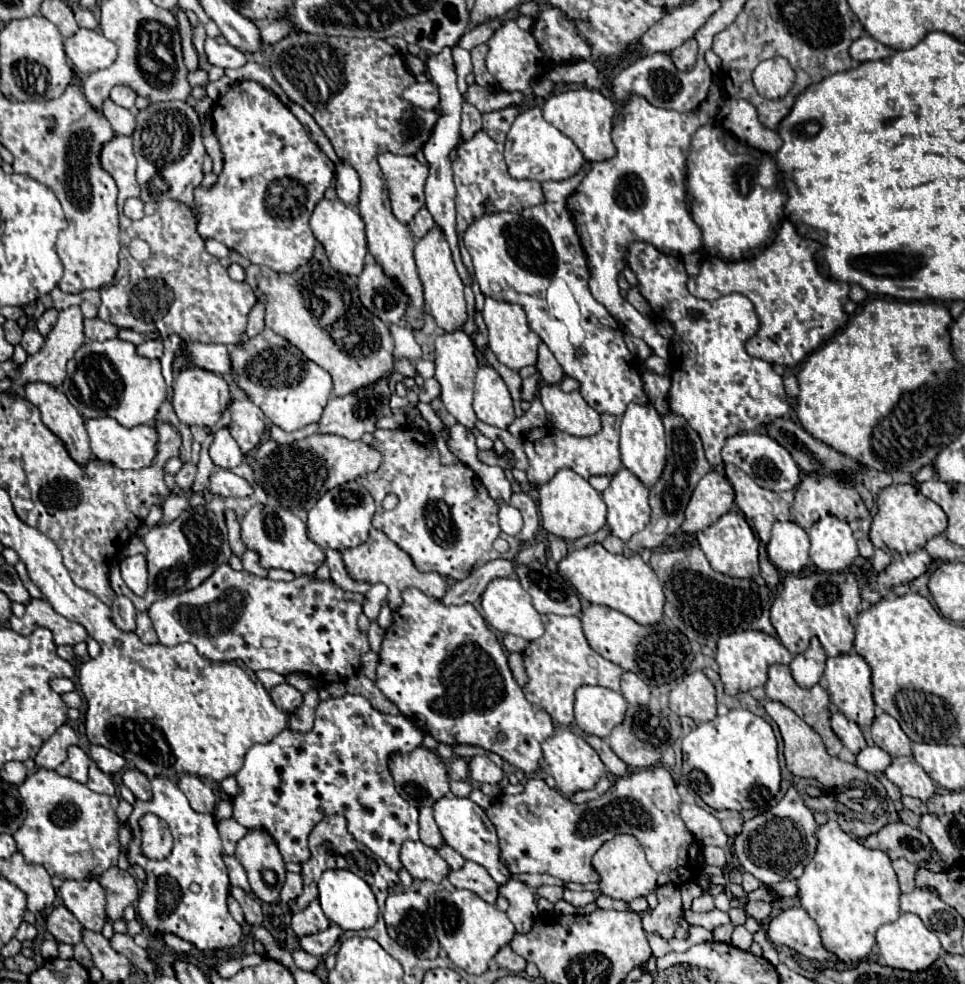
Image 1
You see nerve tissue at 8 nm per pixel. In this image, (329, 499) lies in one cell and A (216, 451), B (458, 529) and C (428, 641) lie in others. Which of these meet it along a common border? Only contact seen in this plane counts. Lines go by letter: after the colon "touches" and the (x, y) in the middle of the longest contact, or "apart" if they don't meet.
A: apart
B: touches (372, 497)
C: apart

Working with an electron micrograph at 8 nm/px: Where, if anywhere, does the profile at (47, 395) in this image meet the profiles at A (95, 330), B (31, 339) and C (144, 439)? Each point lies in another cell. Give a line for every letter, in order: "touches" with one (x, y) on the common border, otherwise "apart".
A: apart
B: apart
C: touches (88, 438)

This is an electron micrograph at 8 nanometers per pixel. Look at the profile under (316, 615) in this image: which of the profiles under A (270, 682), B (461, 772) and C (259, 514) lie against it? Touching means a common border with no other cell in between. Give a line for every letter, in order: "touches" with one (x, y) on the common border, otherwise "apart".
A: touches (271, 670)
B: apart
C: touches (304, 573)

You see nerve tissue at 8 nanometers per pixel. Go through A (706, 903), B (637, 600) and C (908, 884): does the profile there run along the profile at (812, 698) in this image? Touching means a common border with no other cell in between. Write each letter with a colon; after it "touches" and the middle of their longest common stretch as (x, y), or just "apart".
A: apart
B: apart
C: apart

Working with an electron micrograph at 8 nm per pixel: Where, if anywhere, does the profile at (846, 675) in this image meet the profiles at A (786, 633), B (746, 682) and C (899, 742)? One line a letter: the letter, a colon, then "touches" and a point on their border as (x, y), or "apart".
A: touches (840, 654)
B: apart
C: touches (873, 719)

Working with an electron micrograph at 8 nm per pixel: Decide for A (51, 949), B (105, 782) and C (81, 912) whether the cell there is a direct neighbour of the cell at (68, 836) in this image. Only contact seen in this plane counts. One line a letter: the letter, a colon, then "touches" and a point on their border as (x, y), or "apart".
A: apart
B: touches (98, 792)
C: touches (80, 879)

